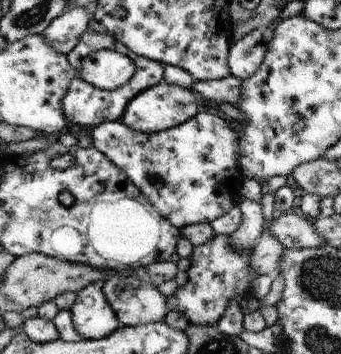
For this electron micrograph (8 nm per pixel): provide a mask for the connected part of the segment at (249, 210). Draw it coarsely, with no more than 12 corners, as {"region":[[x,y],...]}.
{"region":[[243,198],[241,225],[230,235],[230,247],[255,247],[264,228],[260,203]]}

